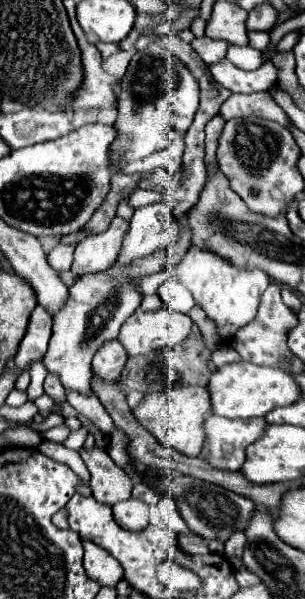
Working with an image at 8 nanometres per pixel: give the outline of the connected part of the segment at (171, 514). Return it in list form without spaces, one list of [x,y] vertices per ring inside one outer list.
[[[164,497],[158,501],[158,511],[160,511],[160,517],[162,517],[162,523],[172,529],[176,535],[180,533],[188,533],[188,527],[184,525],[178,509],[176,509],[176,503],[172,501],[172,497]]]

